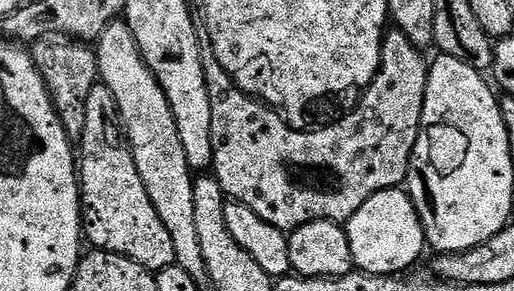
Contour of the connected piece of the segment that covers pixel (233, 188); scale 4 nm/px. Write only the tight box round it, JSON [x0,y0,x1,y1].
[195,26,429,233]

